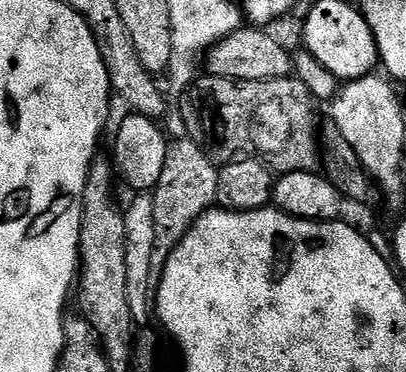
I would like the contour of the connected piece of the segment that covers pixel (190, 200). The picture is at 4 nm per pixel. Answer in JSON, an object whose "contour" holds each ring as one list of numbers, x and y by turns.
{"contour":[[179,138,167,149,165,170,161,170,161,178,153,189,154,229,156,238,153,243,152,266,149,271,149,286,158,289,165,266,169,262,169,254,185,238,185,234,216,203,217,178,219,168,191,138]]}

